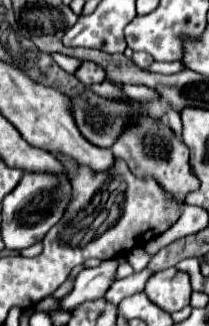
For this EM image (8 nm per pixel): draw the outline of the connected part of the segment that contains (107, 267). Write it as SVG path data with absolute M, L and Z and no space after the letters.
M104 260L98 268L90 268L90 270L80 270L80 276L76 278L74 290L62 298L62 306L66 310L72 310L74 306L86 302L86 300L96 300L102 298L106 294L106 290L112 286L114 282L114 274L118 268L118 260Z

